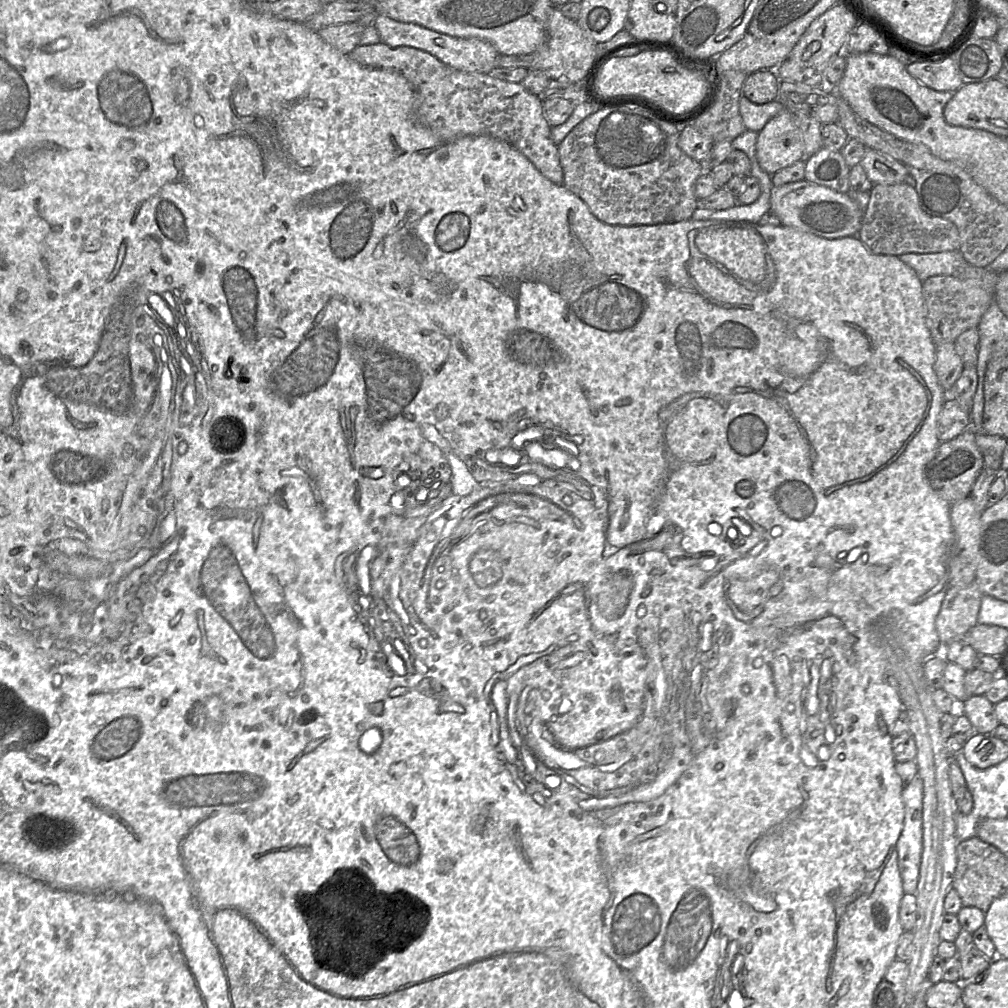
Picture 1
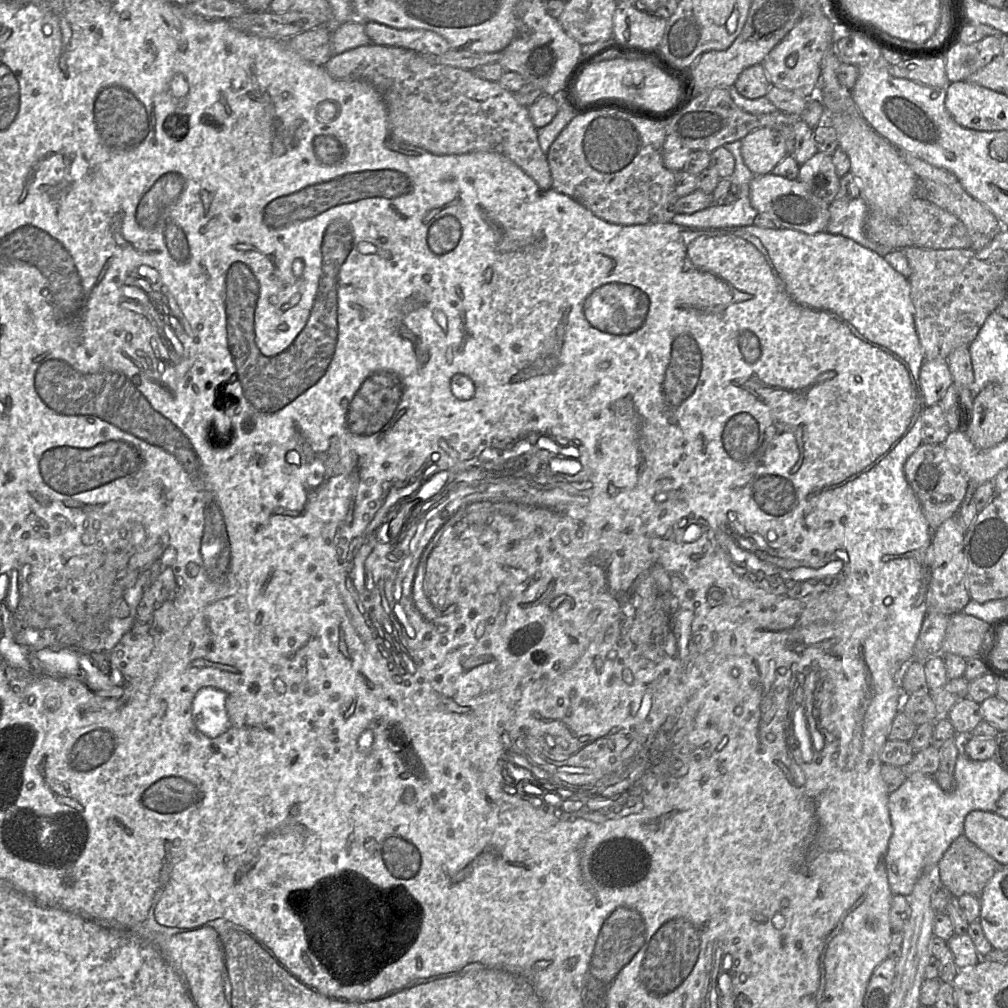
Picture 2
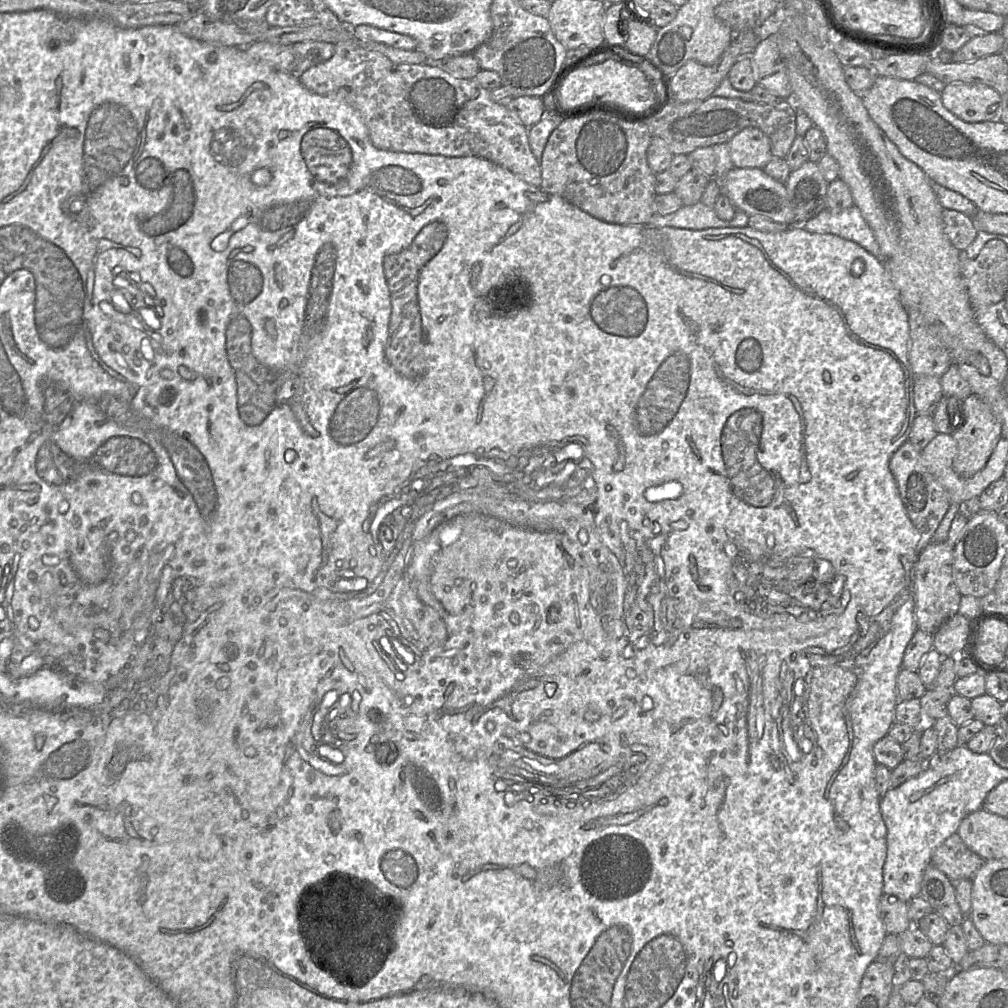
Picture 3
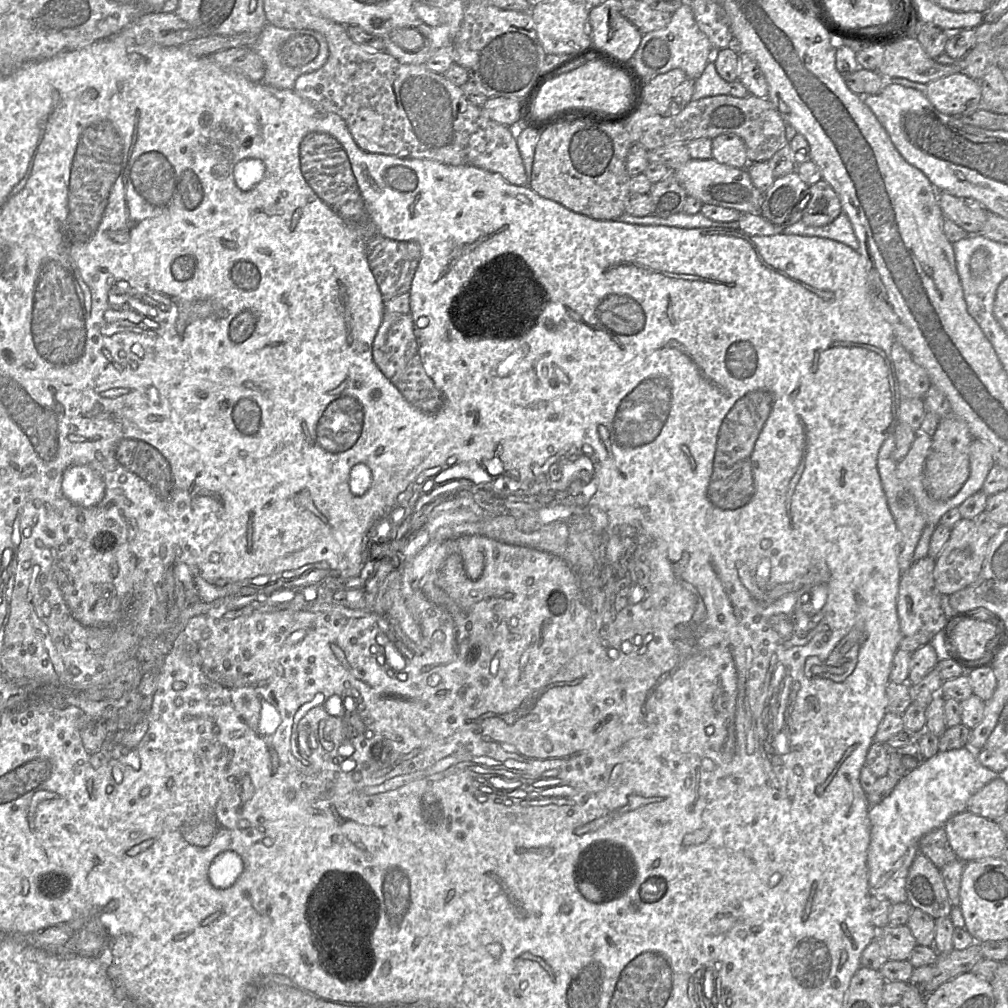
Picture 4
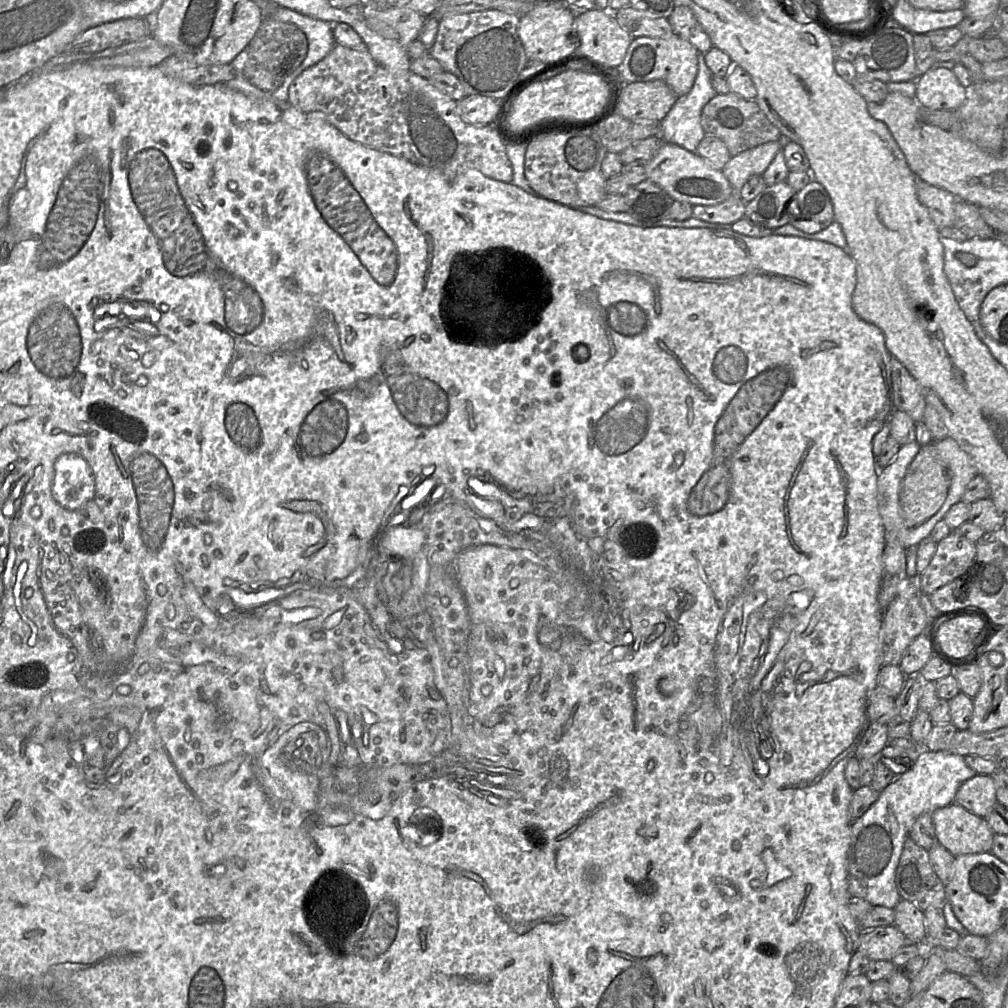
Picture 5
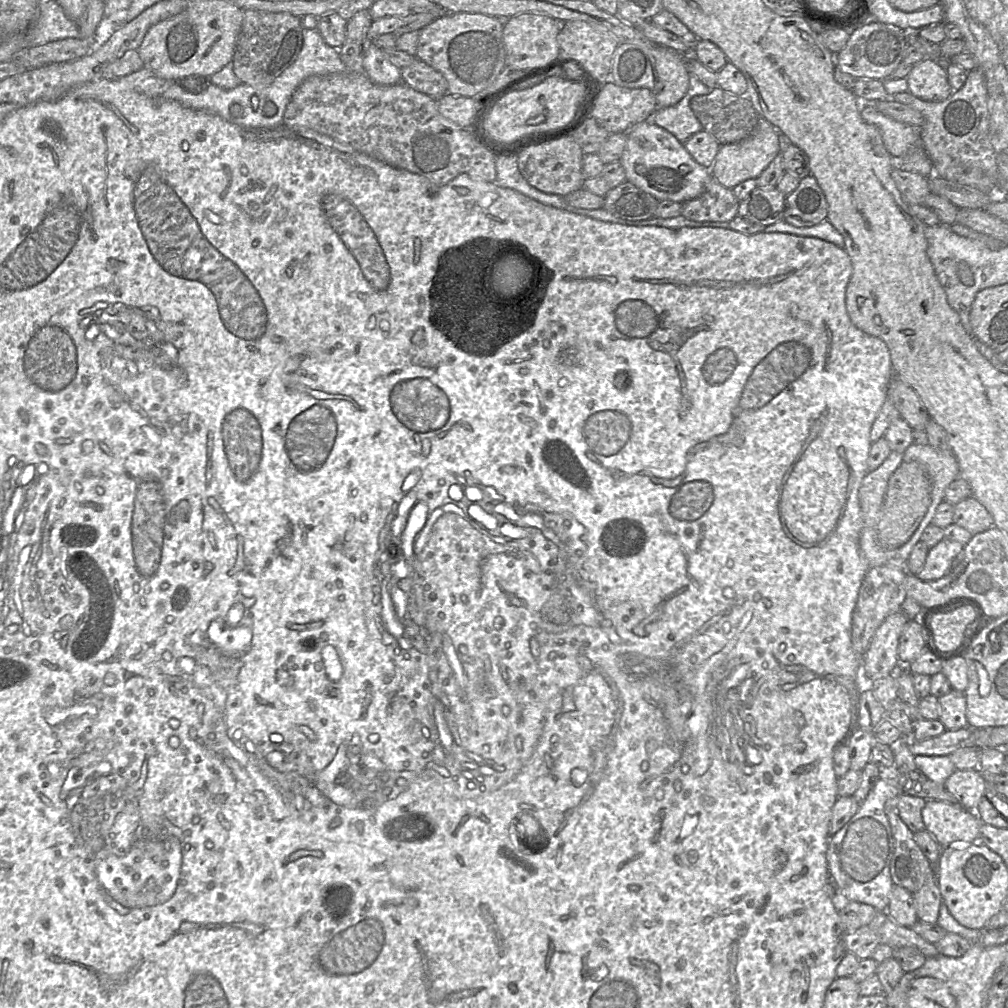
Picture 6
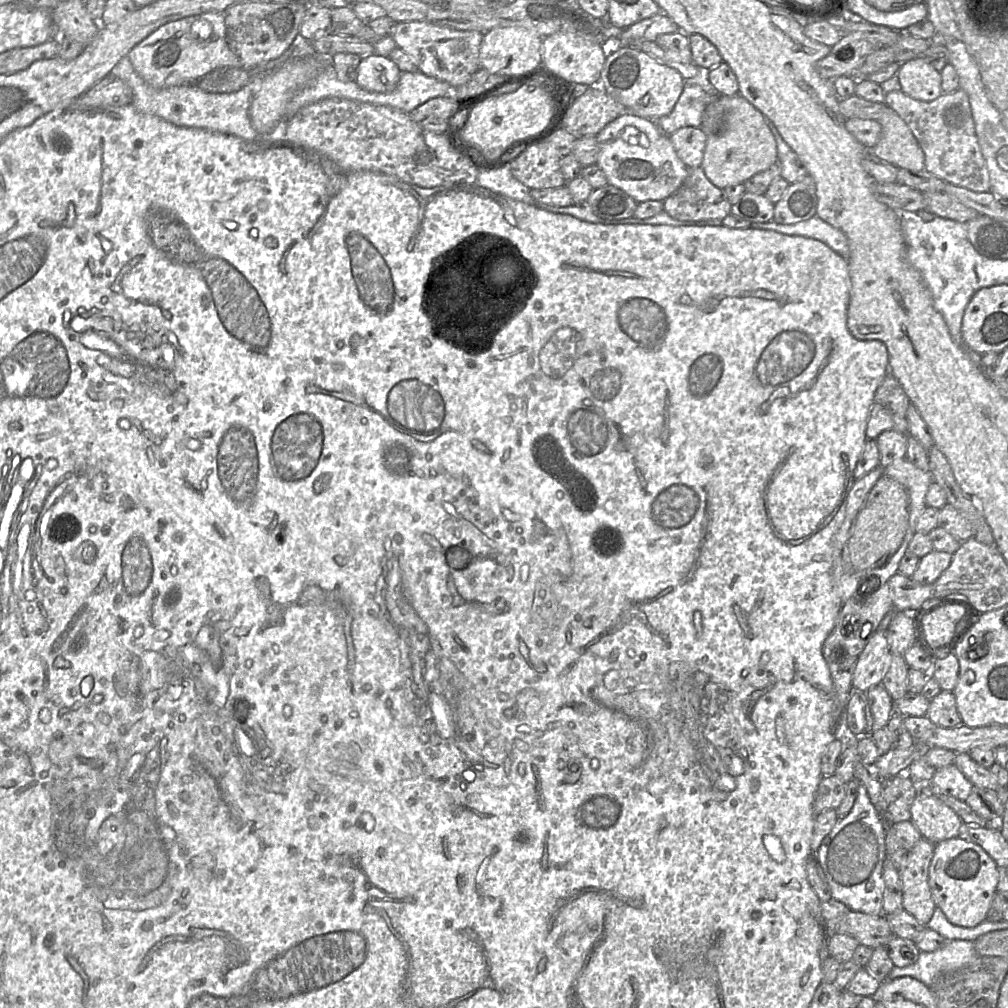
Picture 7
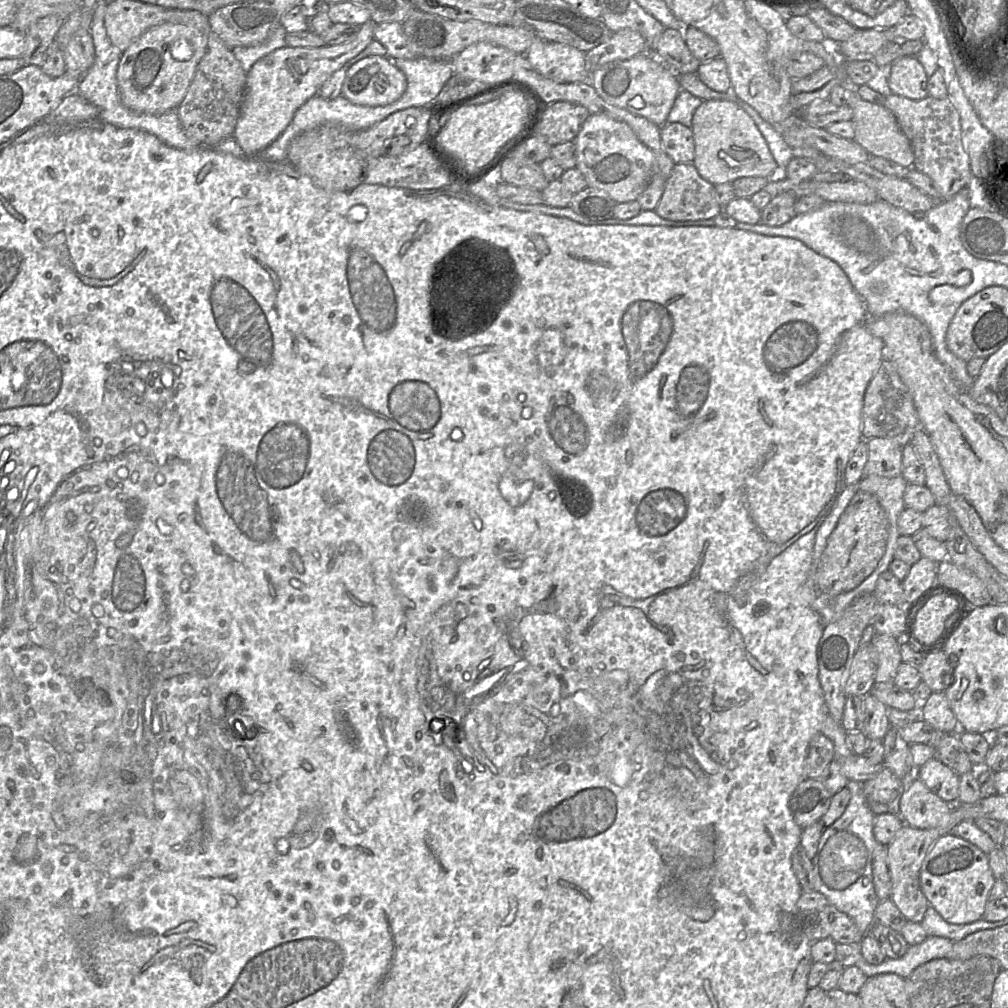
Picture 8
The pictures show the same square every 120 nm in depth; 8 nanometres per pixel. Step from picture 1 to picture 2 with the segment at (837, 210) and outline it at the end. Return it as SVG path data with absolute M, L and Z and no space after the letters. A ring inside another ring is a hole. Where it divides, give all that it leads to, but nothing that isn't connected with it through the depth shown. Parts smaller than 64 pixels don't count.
M772 173L755 175L749 190L752 207L758 213L767 214L778 227L797 230L806 234L825 232L830 219L830 204L814 196L798 179L788 180Z

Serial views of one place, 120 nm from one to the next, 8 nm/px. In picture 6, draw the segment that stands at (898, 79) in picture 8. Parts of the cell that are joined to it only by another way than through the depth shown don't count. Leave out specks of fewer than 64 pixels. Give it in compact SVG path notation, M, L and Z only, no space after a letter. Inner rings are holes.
M925 59L917 63L906 80L908 92L924 101L941 102L953 93L947 72L936 59Z

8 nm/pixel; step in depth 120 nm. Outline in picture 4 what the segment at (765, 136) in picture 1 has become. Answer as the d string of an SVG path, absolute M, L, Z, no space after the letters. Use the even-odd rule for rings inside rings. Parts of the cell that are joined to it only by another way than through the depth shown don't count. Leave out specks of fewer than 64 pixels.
M732 133L712 139L712 156L717 162L734 168L744 169L750 164L744 141Z

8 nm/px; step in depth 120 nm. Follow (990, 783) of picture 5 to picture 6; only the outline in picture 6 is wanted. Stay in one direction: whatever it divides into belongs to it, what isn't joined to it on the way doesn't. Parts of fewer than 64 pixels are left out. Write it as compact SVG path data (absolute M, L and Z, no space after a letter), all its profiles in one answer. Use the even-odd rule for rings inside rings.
M959 769L947 778L944 788L968 810L976 810L980 799L988 790L981 772Z

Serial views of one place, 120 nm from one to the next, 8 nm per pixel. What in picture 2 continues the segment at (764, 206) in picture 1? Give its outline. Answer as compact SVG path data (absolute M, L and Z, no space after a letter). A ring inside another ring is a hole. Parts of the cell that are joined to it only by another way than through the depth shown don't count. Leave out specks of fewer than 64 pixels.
M745 184L745 188L744 185L738 185L738 190L738 198L732 204L713 203L709 207L692 214L676 214L671 222L698 229L752 225L758 212L750 203L749 184Z

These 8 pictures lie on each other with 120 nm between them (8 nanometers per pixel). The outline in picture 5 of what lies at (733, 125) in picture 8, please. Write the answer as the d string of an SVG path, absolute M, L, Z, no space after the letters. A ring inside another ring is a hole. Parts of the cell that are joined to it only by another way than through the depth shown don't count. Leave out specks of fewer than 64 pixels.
M774 141L748 149L732 156L721 171L734 191L739 192L751 177L762 175L767 170L782 147L782 141Z

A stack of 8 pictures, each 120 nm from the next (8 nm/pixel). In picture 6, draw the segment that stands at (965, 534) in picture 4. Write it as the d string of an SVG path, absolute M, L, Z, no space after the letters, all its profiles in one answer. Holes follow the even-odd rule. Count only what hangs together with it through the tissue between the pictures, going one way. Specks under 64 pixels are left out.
M942 539L929 550L925 564L916 577L922 581L942 578L950 570L954 559L963 548L964 545L958 541Z

